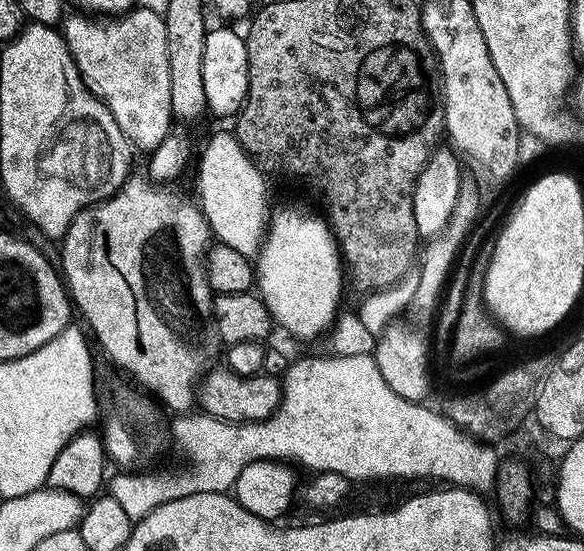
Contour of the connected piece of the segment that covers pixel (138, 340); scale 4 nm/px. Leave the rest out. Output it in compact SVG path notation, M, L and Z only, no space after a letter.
M129 175L114 195L82 209L72 219L62 237L62 276L71 303L88 319L91 335L94 340L96 335L97 342L104 347L103 355L141 389L151 393L169 413L188 414L197 403L201 380L217 367L222 356L213 312L214 293L206 278L208 249L214 235L192 196L191 200L176 186L153 184L147 175L136 175Z

